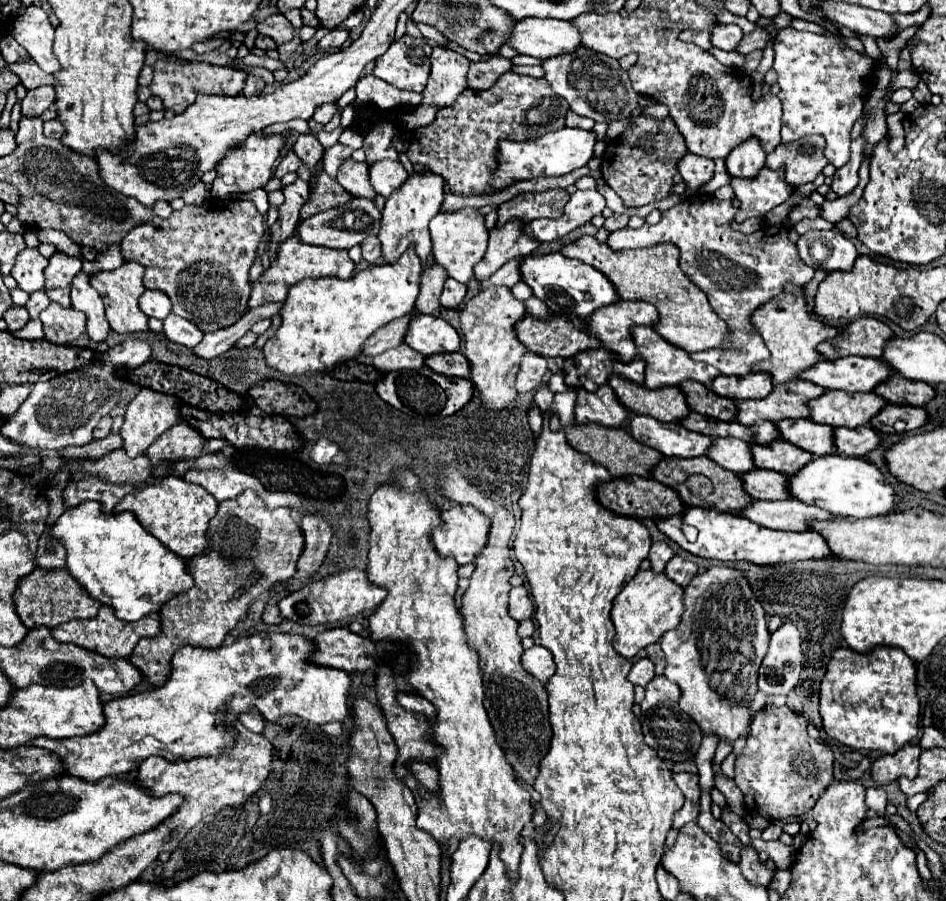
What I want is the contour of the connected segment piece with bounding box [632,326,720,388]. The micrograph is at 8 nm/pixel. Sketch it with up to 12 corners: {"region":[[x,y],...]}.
{"region":[[634,326],[646,360],[646,388],[696,380],[710,388],[714,366],[686,350],[654,328]]}

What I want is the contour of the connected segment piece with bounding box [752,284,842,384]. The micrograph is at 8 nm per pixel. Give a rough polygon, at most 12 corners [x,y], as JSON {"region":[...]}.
{"region":[[788,284],[752,318],[774,384],[822,362],[816,346],[842,334],[812,318]]}

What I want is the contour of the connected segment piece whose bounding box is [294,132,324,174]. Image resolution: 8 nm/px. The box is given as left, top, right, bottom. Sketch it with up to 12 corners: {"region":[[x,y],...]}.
{"region":[[312,132],[296,138],[294,152],[314,174],[316,162],[324,154],[324,146]]}

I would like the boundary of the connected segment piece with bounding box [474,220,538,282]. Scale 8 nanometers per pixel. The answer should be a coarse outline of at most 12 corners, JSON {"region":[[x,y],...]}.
{"region":[[522,222],[490,230],[486,256],[474,266],[484,282],[502,264],[530,256],[538,242]]}

